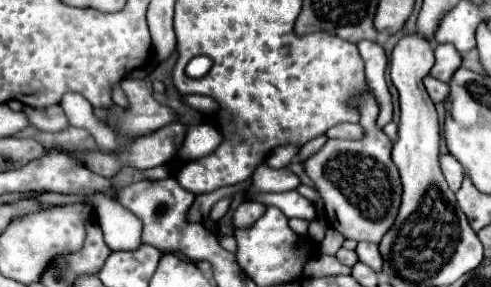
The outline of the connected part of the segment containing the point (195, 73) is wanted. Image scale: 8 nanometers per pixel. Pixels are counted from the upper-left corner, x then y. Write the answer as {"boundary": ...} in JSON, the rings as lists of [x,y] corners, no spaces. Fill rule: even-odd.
{"boundary":[[[197,56],[188,63],[185,73],[191,78],[204,77],[213,65],[213,61],[207,56]]]}

